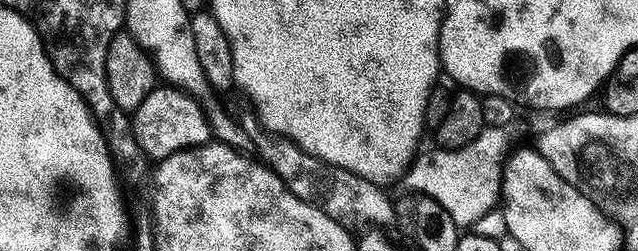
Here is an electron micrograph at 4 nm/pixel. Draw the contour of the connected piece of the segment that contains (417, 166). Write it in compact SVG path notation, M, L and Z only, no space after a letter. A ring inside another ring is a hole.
M486 132L479 134L462 150L432 148L427 154L419 153L404 175L408 189L415 190L415 195L439 202L459 228L473 227L470 225L480 221L493 206L495 209L502 197L503 163L494 162L490 155L488 135Z

